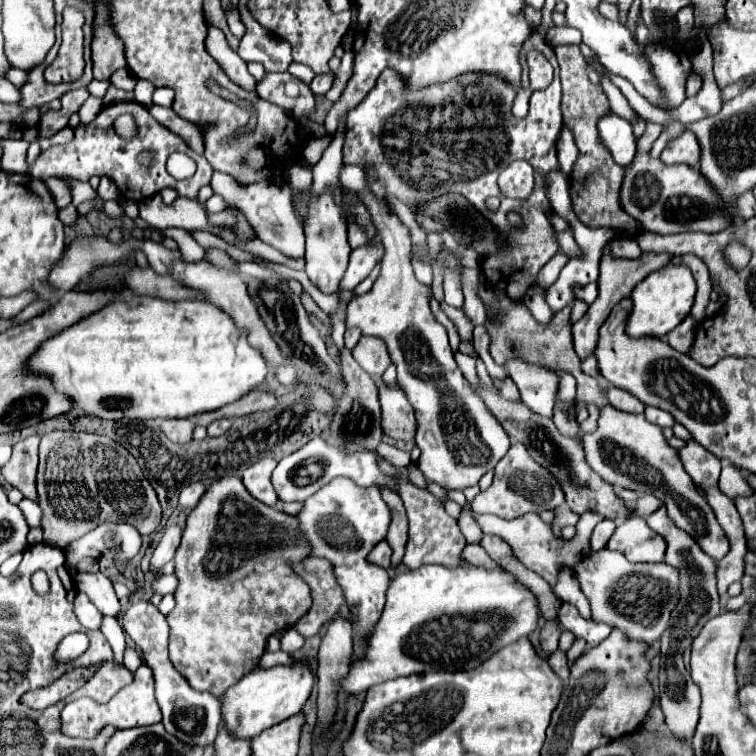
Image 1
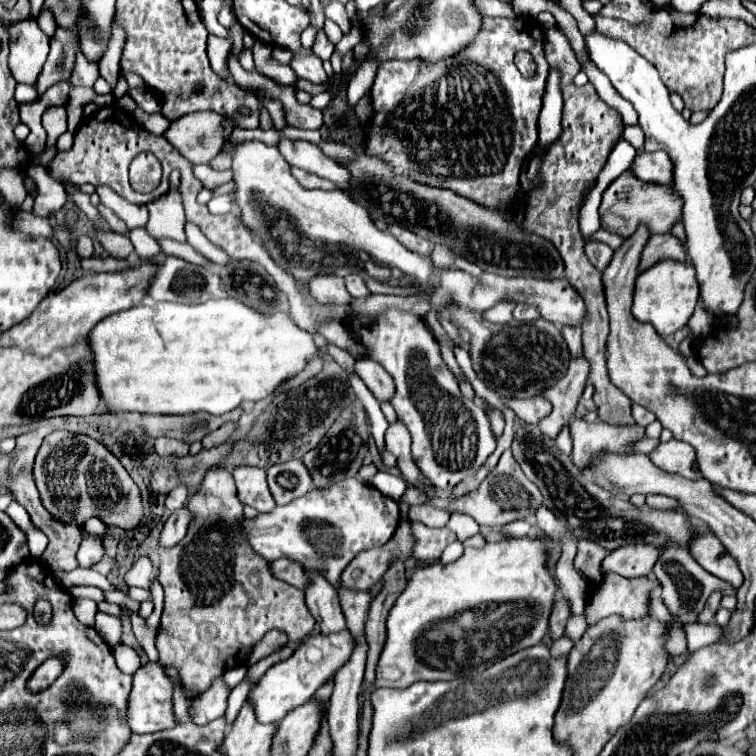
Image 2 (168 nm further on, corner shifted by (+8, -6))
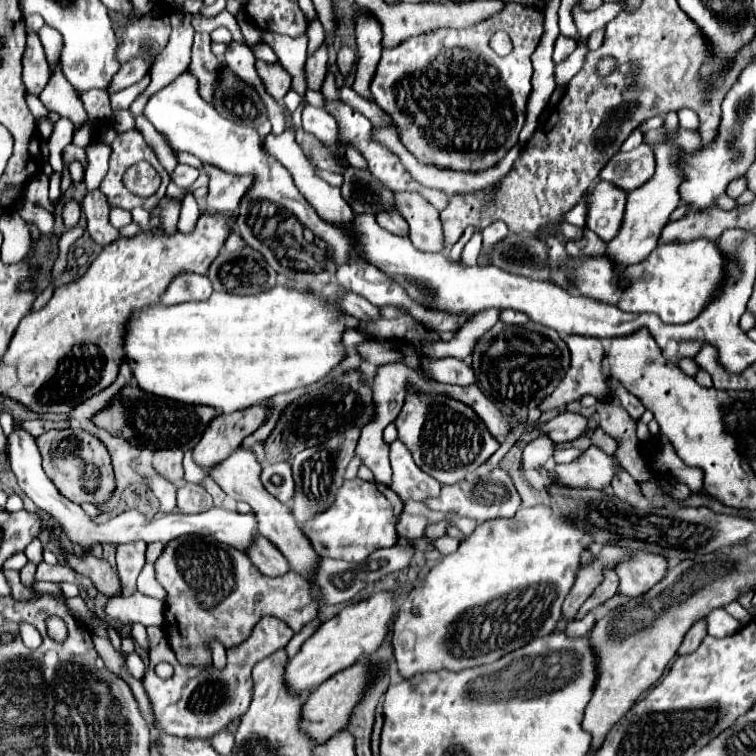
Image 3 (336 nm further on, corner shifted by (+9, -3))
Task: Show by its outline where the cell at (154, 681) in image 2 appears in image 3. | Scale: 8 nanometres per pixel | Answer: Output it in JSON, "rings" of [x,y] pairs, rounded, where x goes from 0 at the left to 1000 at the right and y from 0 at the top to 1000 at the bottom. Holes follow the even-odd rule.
{"rings":[[[360,815],[347,817],[333,833],[328,847],[302,860],[299,886],[291,886],[291,889],[283,886],[283,881],[275,881],[272,886],[267,886],[267,884],[235,878],[235,873],[230,870],[230,862],[225,862],[225,854],[217,844],[206,857],[198,860],[198,878],[188,897],[190,913],[201,934],[201,947],[204,947],[198,960],[206,963],[209,968],[220,968],[230,974],[280,976],[291,963],[302,960],[312,947],[320,947],[325,934],[331,931],[331,907],[333,907],[331,892],[339,876],[376,857],[386,841],[389,836],[373,820]],[[209,876],[225,876],[230,881],[230,894],[222,899],[212,899],[204,889],[204,881]]]}

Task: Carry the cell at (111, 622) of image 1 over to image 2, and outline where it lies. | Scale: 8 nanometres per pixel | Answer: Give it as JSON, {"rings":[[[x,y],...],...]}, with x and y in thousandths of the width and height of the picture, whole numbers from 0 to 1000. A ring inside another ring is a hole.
{"rings":[[[102,792],[97,798],[99,816],[114,829],[124,829],[126,811],[128,811],[128,798],[120,792]]]}

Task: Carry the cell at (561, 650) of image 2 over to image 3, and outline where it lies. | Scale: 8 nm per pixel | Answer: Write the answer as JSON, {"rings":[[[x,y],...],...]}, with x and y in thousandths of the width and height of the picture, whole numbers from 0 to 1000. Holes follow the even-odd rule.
{"rings":[[[786,810],[775,812],[770,820],[754,820],[754,823],[751,823],[751,828],[749,828],[749,833],[746,833],[746,839],[749,839],[749,841],[754,841],[754,844],[775,841],[775,839],[783,833],[783,828],[786,828],[786,823],[788,823],[788,820],[791,820],[791,815],[788,815]]]}

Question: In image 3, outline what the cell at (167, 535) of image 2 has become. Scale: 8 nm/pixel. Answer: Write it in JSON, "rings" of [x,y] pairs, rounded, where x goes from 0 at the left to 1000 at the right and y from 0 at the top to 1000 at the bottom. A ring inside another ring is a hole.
{"rings":[[[243,638],[235,646],[235,677],[238,680],[259,680],[280,672],[280,656],[262,640]]]}

